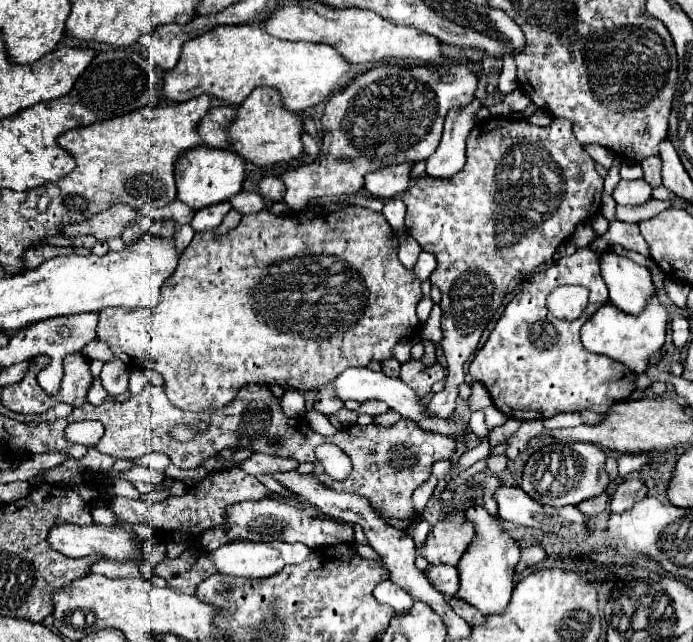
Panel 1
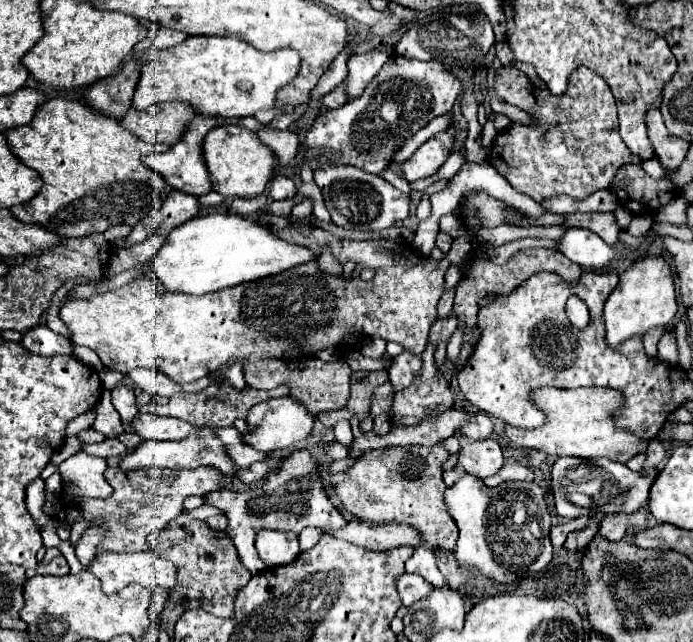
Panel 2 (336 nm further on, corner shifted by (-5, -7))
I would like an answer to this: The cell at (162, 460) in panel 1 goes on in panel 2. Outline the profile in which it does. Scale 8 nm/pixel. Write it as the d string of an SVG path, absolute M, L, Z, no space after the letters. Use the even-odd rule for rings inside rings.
M201 428L201 440L183 440L183 442L147 442L147 440L143 440L131 454L127 454L119 462L121 472L151 468L151 466L161 466L161 468L171 468L171 470L215 466L223 474L229 474L229 476L235 474L233 464L229 464L229 460L225 460L225 452L221 452L221 444L217 444L217 436L213 436L211 428ZM201 444L205 444L205 448L201 448Z

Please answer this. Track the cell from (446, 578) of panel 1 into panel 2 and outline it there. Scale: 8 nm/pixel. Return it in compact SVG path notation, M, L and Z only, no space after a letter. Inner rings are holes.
M417 548L413 552L413 556L405 562L405 572L413 572L413 574L419 574L423 576L427 582L431 582L435 588L443 588L447 586L447 580L445 576L439 572L437 568L437 560L435 560L435 554L433 550L429 548Z

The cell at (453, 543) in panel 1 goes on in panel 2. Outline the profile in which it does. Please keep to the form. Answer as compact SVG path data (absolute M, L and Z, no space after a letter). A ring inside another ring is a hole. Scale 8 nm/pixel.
M351 520L345 528L341 528L341 532L329 532L329 534L347 540L351 544L369 548L373 552L387 552L399 546L417 548L425 544L423 534L409 524L371 526L371 524L361 524L359 520Z

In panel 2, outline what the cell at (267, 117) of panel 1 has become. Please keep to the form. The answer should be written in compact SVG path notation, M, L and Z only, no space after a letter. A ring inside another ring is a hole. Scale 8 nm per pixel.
M239 124L215 126L213 130L209 130L203 144L203 156L209 174L213 176L213 190L223 196L233 196L233 198L259 196L273 178L273 168L275 168L273 150L261 142L257 132L247 130Z

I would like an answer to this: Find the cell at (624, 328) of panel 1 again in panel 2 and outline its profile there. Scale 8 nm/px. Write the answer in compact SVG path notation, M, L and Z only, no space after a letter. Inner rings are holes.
M643 258L633 264L633 268L625 270L619 276L617 288L605 302L603 318L605 318L605 342L609 348L619 348L625 340L643 336L657 326L669 326L673 316L677 314L675 286L671 268L663 258Z

